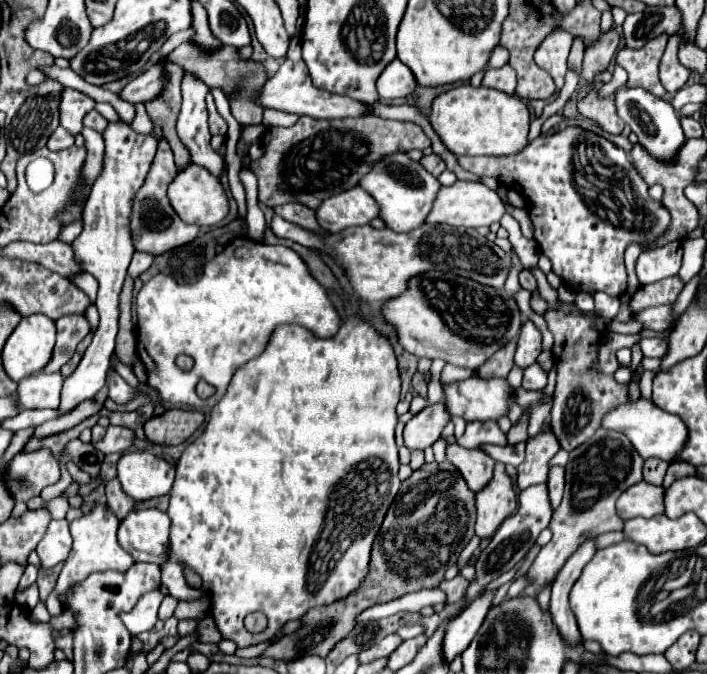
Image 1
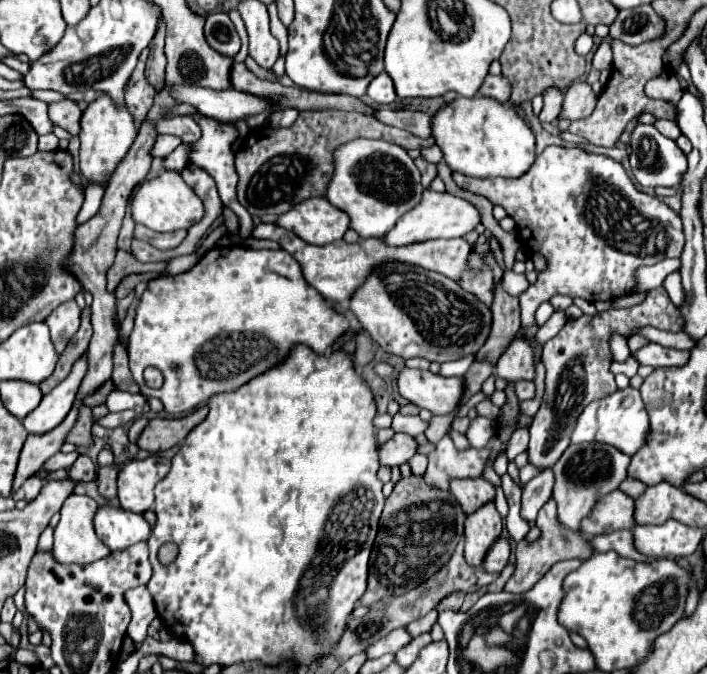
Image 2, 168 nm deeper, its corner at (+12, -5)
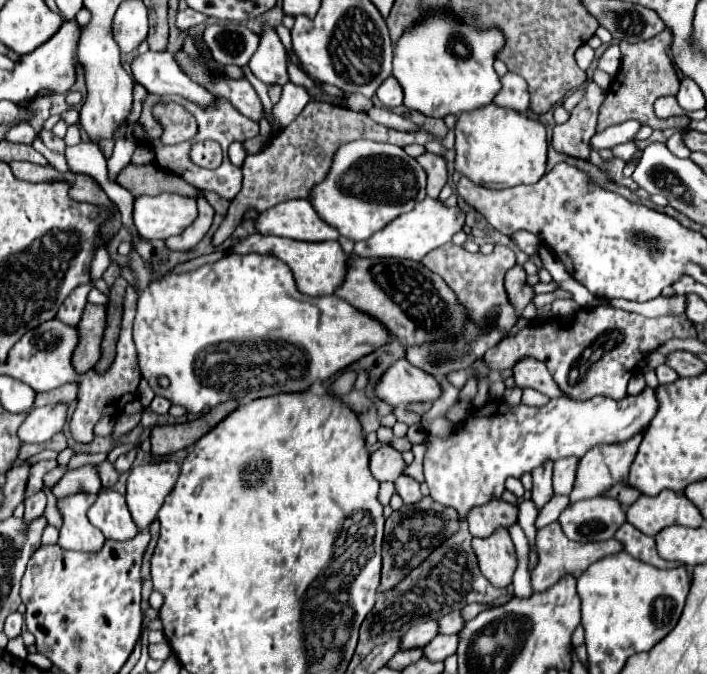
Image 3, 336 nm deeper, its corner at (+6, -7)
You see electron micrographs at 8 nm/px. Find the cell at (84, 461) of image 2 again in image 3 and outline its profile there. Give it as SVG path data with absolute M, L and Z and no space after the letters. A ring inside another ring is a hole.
M104 461L104 463L96 465L96 469L98 469L98 477L100 477L100 481L102 481L102 487L104 487L104 489L112 487L112 485L118 481L118 477L120 477L120 475L116 473L114 465L112 465L112 463L108 463L108 461Z

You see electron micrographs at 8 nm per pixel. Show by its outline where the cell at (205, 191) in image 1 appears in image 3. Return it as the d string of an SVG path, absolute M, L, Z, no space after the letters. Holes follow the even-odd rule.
M178 193L140 195L134 201L134 225L148 241L180 235L196 221L196 213L196 199Z

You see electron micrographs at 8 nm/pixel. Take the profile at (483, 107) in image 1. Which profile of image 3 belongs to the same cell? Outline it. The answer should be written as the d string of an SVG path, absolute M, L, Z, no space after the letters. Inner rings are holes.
M494 103L470 111L460 113L456 127L456 161L454 169L466 175L470 181L482 187L516 187L516 185L532 185L546 171L546 129L540 121L526 117L524 113L502 109Z

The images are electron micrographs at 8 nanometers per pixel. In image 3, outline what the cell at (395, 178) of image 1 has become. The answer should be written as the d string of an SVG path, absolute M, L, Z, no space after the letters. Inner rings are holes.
M350 141L342 145L328 177L312 189L310 203L318 215L334 225L342 237L362 241L384 229L390 221L408 213L426 197L426 173L402 147L378 141Z

